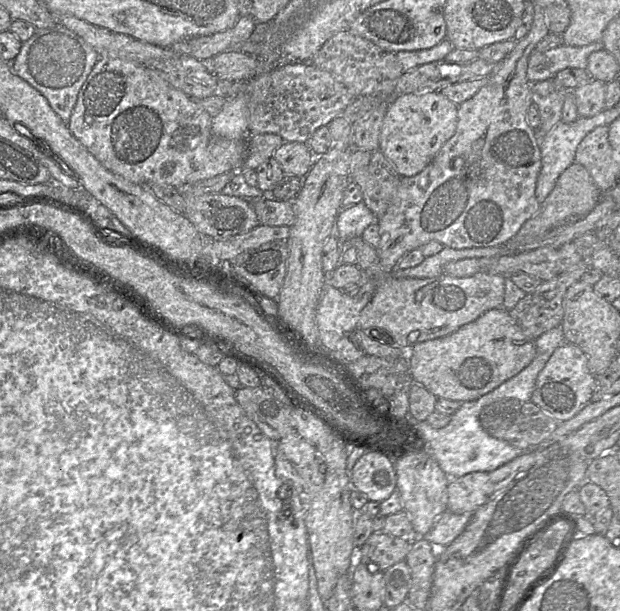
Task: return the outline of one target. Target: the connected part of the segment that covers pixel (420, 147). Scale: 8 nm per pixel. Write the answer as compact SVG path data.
M440 91L401 95L388 107L380 132L379 149L393 164L401 177L420 173L441 147L454 135L458 105Z

